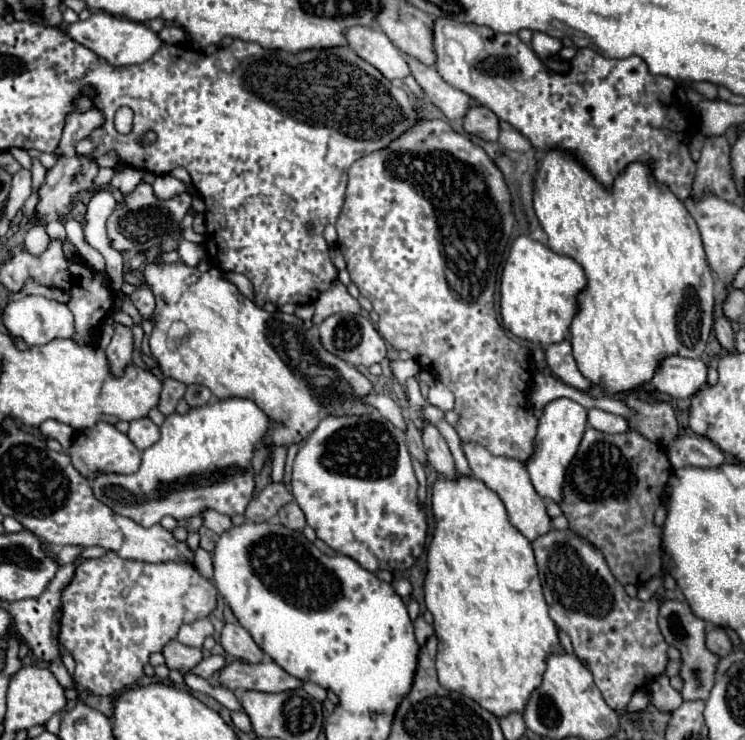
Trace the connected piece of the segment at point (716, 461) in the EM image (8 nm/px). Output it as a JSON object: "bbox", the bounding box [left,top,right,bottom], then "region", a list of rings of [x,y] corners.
{"bbox":[666,436,726,468],"region":[[[678,436],[670,446],[666,446],[670,464],[674,468],[698,466],[698,468],[718,468],[726,464],[726,458],[718,446],[708,438],[700,436]]]}

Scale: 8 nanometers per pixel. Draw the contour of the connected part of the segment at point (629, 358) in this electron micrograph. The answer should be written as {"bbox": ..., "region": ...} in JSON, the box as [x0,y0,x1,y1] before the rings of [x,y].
{"bbox":[534,150,714,396],"region":[[[550,150],[544,156],[544,162],[538,168],[538,174],[534,178],[534,184],[536,184],[534,210],[536,210],[536,216],[538,216],[544,232],[548,234],[550,250],[554,250],[556,254],[566,254],[566,256],[574,258],[584,268],[586,278],[588,278],[586,290],[578,296],[580,310],[570,326],[570,344],[572,344],[572,352],[574,352],[574,358],[576,358],[576,364],[578,364],[578,370],[582,372],[582,376],[588,378],[592,384],[602,386],[604,394],[616,396],[616,394],[626,394],[626,390],[634,390],[634,386],[642,386],[642,382],[652,382],[654,370],[658,370],[658,358],[666,358],[666,354],[700,358],[706,348],[708,336],[710,336],[710,324],[714,322],[714,274],[706,262],[706,254],[704,254],[702,240],[700,240],[698,226],[696,226],[694,218],[684,208],[684,204],[668,190],[668,186],[656,182],[650,176],[648,166],[642,166],[636,162],[636,164],[630,164],[616,178],[612,190],[606,190],[588,174],[586,168],[582,168],[582,164],[578,164],[570,154],[566,154],[562,150]]]}

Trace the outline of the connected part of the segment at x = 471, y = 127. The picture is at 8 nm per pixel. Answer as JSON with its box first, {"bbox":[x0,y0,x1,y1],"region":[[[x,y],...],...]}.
{"bbox":[464,106,500,142],"region":[[[474,106],[464,118],[464,130],[482,140],[496,142],[500,136],[500,120],[492,110],[484,106]]]}

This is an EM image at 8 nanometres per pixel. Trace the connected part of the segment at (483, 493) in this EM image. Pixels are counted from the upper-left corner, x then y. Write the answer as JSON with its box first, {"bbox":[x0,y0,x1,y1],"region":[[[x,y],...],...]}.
{"bbox":[424,476,562,718],"region":[[[438,476],[438,482],[434,484],[434,494],[432,494],[432,510],[436,516],[436,530],[434,530],[430,548],[428,548],[428,574],[426,574],[426,582],[424,582],[424,594],[426,594],[426,608],[434,616],[434,634],[438,636],[438,656],[435,660],[438,682],[446,690],[474,698],[474,702],[478,702],[482,708],[490,710],[496,718],[502,718],[502,714],[510,714],[510,710],[522,712],[526,708],[526,698],[530,698],[530,694],[538,688],[538,682],[542,682],[542,674],[546,670],[546,658],[550,658],[550,654],[562,652],[562,644],[558,638],[558,626],[554,624],[554,620],[548,614],[548,606],[546,606],[546,600],[542,594],[530,540],[526,536],[522,536],[510,524],[510,518],[508,518],[508,512],[506,512],[502,500],[476,478],[460,476],[456,482],[452,482],[452,480]]]}

